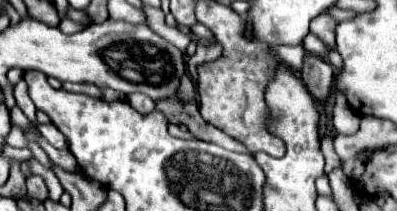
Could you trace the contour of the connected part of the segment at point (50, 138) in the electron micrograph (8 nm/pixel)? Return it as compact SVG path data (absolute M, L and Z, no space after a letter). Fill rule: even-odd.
M52 123L40 124L37 126L41 135L55 148L64 149L66 144L65 136Z

